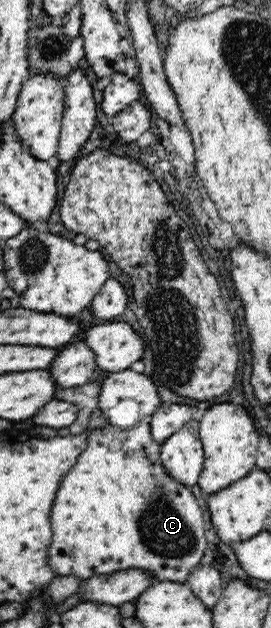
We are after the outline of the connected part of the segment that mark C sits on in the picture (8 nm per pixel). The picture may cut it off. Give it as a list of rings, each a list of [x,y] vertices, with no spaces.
[[[151,417],[136,426],[120,429],[112,424],[87,433],[87,442],[74,466],[60,478],[50,508],[52,536],[48,542],[46,565],[55,576],[89,579],[128,568],[151,572],[158,581],[186,582],[188,573],[206,550],[204,514],[191,487],[172,478],[161,459],[162,444],[152,439]]]

